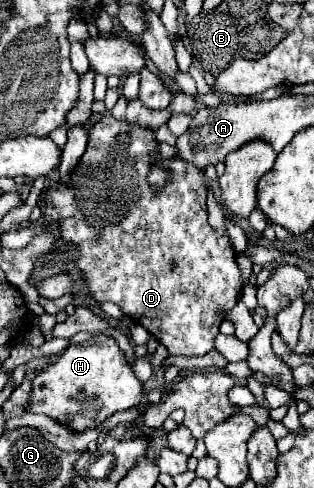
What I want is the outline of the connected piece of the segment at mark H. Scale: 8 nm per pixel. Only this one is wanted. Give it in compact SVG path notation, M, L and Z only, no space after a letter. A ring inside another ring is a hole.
M93 336L89 342L71 344L55 362L33 378L27 408L33 408L35 414L53 418L73 432L85 432L101 426L115 412L135 408L141 402L141 396L141 382L115 340L107 336Z

